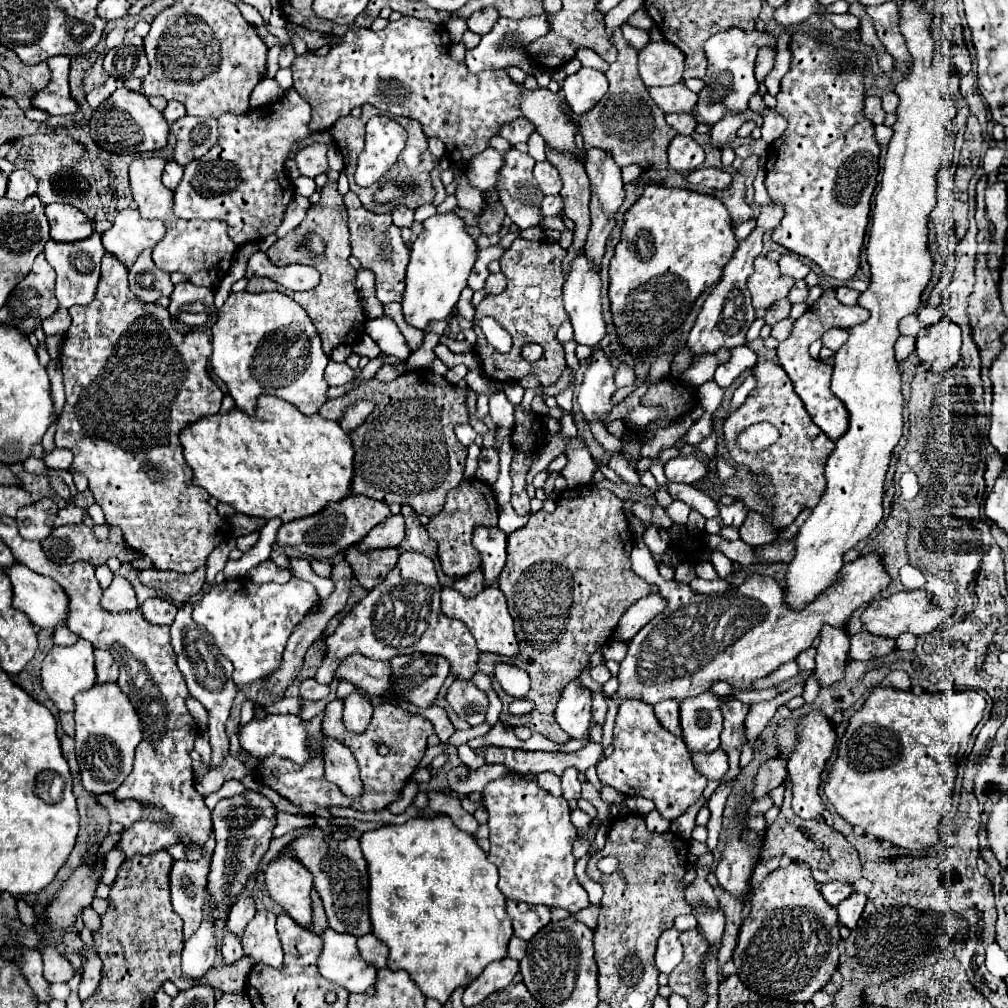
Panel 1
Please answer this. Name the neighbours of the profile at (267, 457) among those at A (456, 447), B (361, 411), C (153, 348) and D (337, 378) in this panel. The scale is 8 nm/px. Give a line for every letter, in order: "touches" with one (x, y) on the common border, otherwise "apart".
A: touches (352, 462)
B: touches (343, 428)
C: touches (183, 453)
D: apart

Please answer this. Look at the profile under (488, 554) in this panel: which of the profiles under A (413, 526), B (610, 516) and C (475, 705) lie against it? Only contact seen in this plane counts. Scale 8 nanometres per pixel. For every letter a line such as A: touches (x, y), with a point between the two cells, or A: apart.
A: apart
B: touches (505, 559)
C: apart

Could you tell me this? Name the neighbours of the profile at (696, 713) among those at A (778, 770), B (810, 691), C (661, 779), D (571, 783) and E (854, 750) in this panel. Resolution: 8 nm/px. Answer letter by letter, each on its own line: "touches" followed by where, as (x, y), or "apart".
A: apart
B: apart
C: touches (685, 744)
D: apart
E: apart

